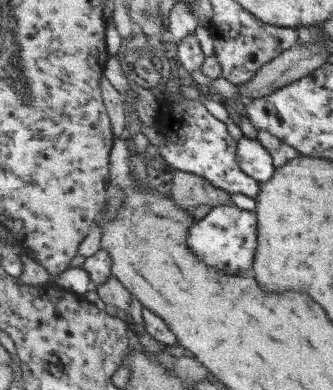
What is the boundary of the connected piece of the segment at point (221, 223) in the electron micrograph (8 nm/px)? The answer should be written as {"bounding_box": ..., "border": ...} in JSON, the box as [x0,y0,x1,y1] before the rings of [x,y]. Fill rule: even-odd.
{"bounding_box":[187,203,260,275],"border":[[[231,203],[214,207],[203,219],[198,219],[187,238],[189,249],[201,259],[201,263],[221,269],[227,275],[229,273],[253,275],[257,243],[260,243],[257,212],[241,209]]]}

